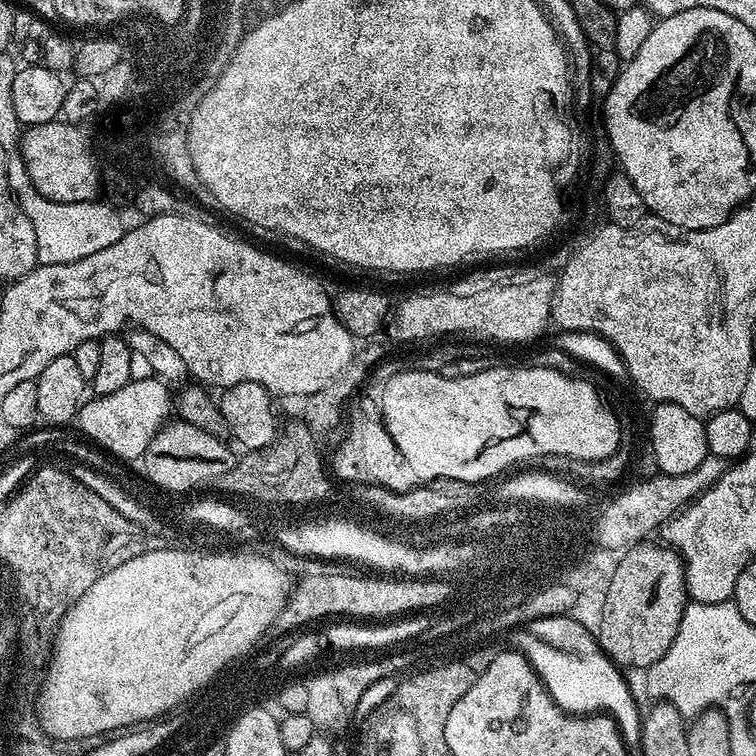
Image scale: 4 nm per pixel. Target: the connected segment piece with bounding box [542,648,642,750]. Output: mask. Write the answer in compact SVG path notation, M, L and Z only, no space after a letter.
M548 648L543 649L542 658L542 679L544 688L554 698L554 702L563 712L569 714L607 714L616 721L620 728L620 734L624 738L624 743L629 749L636 750L640 747L640 725L642 723L642 712L638 708L632 712L632 706L638 702L634 695L628 700L629 696L633 695L633 689L624 681L625 673L621 671L616 664L608 658L602 660L592 660L592 656L580 656L582 650L570 653L568 651L548 652Z

